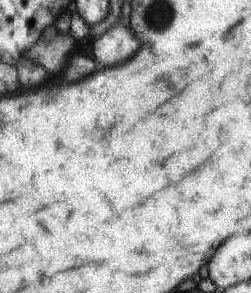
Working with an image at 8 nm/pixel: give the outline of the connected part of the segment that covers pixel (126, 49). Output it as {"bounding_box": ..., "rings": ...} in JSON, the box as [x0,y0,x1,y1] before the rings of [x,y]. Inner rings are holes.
{"bounding_box":[94,16,140,67],"rings":[[[122,16],[121,21],[116,23],[112,29],[109,29],[104,35],[101,35],[99,38],[94,39],[94,55],[96,55],[96,59],[104,65],[104,67],[112,67],[112,65],[120,65],[120,63],[124,63],[124,61],[128,61],[130,59],[130,55],[134,55],[134,51],[138,51],[140,49],[140,41],[138,41],[138,37],[132,33],[130,27],[126,28],[122,25]]]}

